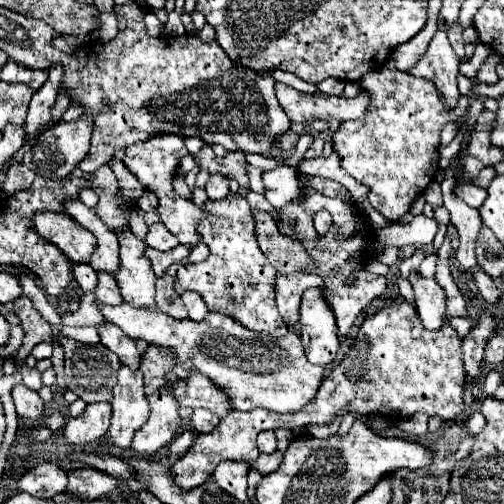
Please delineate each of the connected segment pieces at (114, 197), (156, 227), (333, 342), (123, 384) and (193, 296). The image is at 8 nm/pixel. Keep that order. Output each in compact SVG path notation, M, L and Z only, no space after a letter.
M101 166L93 172L93 190L99 194L97 214L109 228L119 228L128 224L131 206L119 192L117 178L111 166Z
M159 222L159 224L153 224L153 226L149 228L145 242L147 242L147 246L153 248L153 250L171 250L173 246L179 246L175 234L169 234L161 222Z
M309 288L301 300L301 340L307 360L319 366L333 362L339 350L335 314L325 300L323 288Z
M121 366L119 382L113 386L111 400L111 426L105 434L107 442L119 448L129 448L135 430L149 418L149 404L143 392L143 376L133 374L129 368Z
M197 292L183 294L183 296L181 296L181 300L183 300L183 304L185 304L185 308L187 308L187 312L189 312L189 318L191 318L191 320L203 320L203 316L209 312L209 310L207 310L207 306L203 304L205 300L203 300Z

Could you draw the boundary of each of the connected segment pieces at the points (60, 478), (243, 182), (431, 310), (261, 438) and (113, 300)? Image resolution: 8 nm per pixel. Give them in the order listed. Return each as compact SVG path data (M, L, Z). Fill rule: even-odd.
M51 462L37 464L35 468L27 470L19 480L17 488L21 492L33 494L37 498L49 498L55 494L63 494L67 488L67 476L65 472Z
M229 152L223 158L211 156L209 160L209 174L223 174L227 178L235 178L241 188L249 188L249 162L245 160L243 152Z
M411 272L409 282L415 290L417 314L427 330L439 330L447 322L447 298L445 290L433 278L419 278Z
M261 432L261 434L257 436L257 446L259 446L259 452L271 454L271 452L277 448L275 434L273 434L273 432Z
M99 274L99 284L95 290L99 306L117 306L123 304L123 298L117 290L117 280L111 274Z

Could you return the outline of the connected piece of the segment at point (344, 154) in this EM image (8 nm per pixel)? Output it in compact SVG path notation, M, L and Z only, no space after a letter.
M383 66L365 74L359 84L371 94L371 106L361 120L341 122L339 130L333 134L333 150L341 158L341 168L369 188L369 202L373 208L387 220L399 220L405 212L409 212L413 200L435 178L439 168L439 134L451 116L437 88L427 78L417 78Z

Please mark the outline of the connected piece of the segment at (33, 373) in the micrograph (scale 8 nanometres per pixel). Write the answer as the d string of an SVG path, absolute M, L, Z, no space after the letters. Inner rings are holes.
M23 366L21 374L23 374L23 384L25 384L27 388L31 388L31 390L35 390L35 392L37 392L37 390L43 386L43 380L41 380L41 372L39 372L39 370Z

